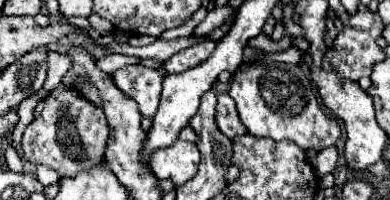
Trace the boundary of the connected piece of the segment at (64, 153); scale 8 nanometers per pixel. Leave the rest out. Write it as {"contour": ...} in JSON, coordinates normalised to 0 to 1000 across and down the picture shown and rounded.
{"contour":[[[146,430],[121,490],[105,570],[64,640],[59,670],[59,770],[90,830],[126,830],[151,860],[156,890],[192,880],[208,850],[233,850],[238,830],[264,820],[264,750],[279,690],[279,620],[269,570],[192,450]]]}

